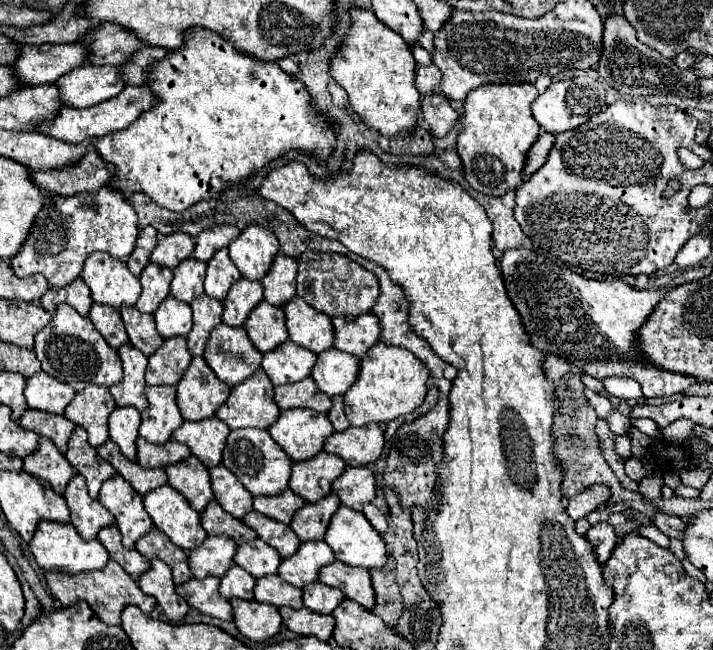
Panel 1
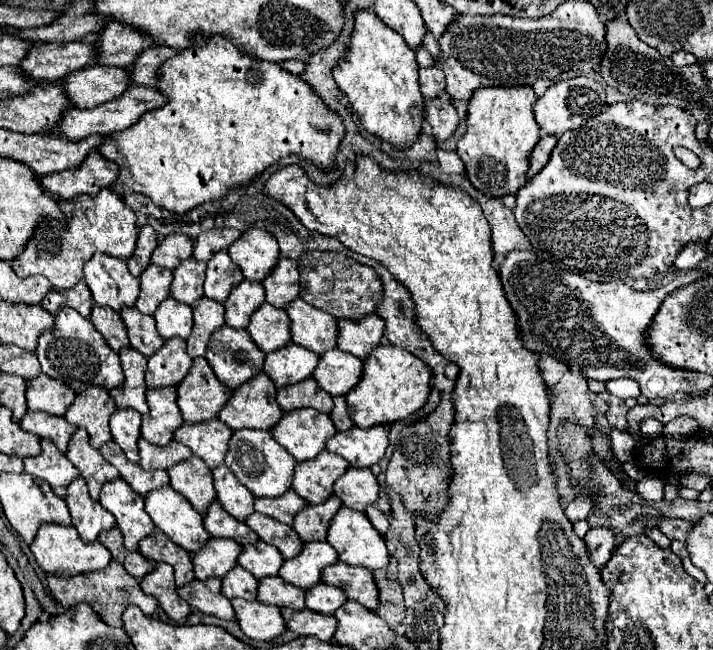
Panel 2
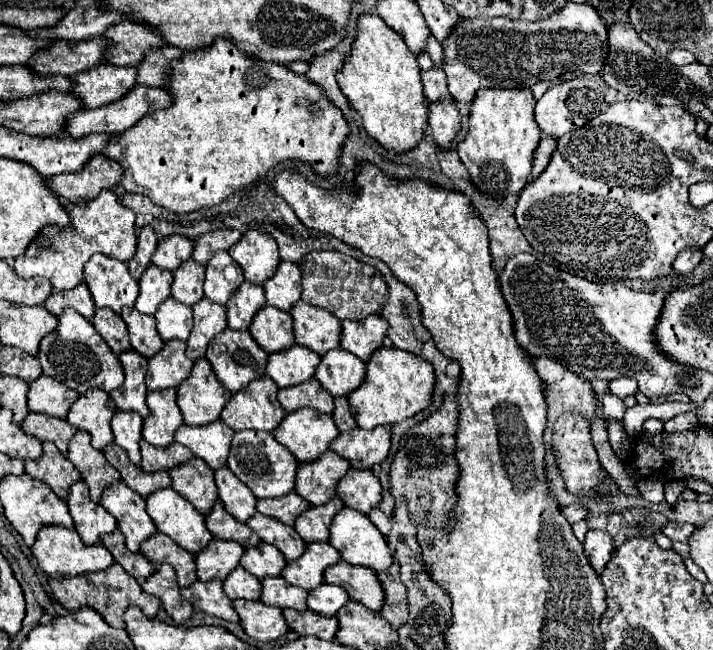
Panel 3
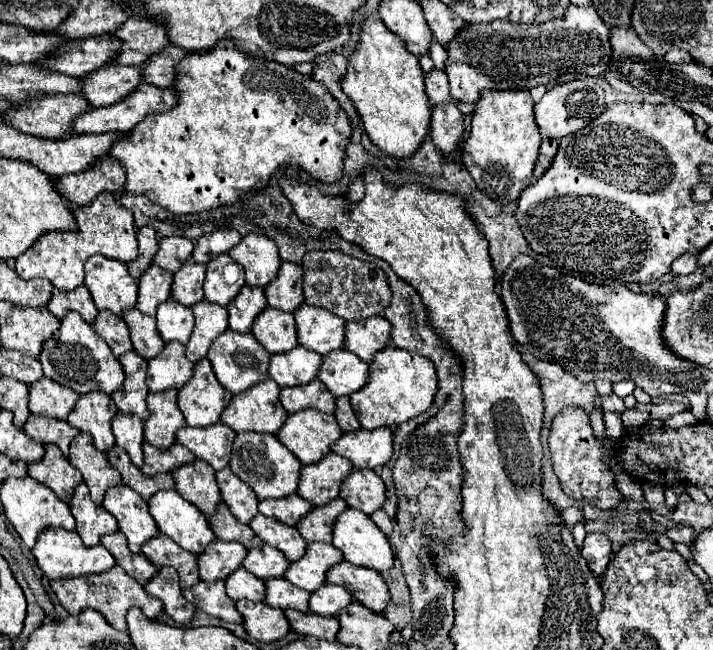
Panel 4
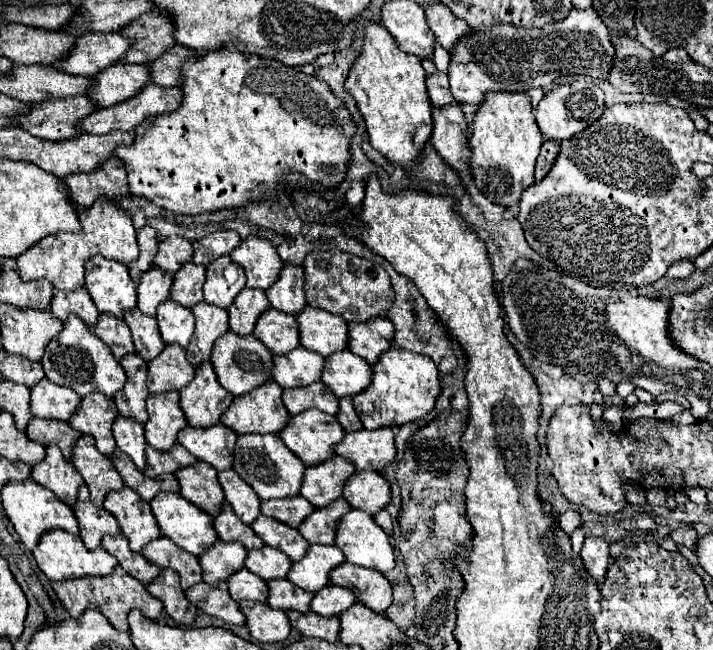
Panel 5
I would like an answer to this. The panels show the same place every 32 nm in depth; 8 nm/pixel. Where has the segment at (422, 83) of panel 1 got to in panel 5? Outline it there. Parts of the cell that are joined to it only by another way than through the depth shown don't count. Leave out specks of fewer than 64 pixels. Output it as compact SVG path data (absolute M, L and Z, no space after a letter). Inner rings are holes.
M434 72L432 76L428 76L426 86L428 86L428 96L434 108L444 108L454 102L454 96L448 84L448 76L444 72Z

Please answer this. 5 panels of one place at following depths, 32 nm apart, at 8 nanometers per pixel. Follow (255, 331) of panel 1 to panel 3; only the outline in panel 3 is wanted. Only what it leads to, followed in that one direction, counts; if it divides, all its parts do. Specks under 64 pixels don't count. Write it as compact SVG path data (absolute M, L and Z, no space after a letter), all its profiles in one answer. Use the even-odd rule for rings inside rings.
M264 306L250 324L252 338L268 352L282 352L294 346L294 320L288 312Z

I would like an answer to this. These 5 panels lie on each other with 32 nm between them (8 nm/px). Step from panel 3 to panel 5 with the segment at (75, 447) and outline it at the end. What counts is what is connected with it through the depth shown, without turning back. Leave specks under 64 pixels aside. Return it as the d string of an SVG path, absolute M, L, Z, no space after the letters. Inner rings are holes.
M80 436L78 444L74 446L74 452L72 452L72 464L84 478L84 482L90 490L90 500L100 508L102 508L104 496L108 492L112 492L112 490L118 492L124 486L112 460L102 456L96 450L92 436Z

